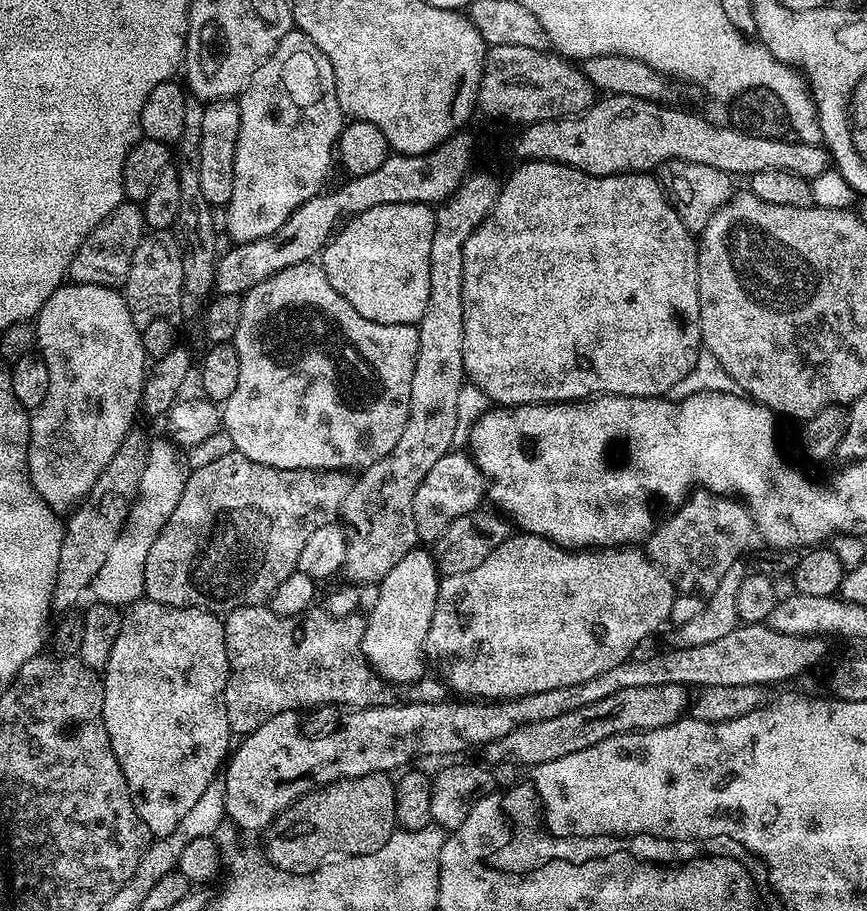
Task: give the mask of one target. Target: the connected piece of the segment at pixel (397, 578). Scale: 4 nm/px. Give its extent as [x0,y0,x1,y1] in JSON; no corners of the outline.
[364,546,442,685]

